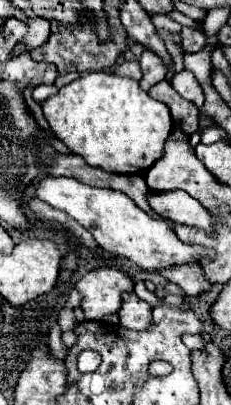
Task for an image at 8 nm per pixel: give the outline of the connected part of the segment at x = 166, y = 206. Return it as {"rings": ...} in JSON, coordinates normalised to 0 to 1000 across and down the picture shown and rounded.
{"rings":[[[732,472],[732,481],[645,477],[645,506],[758,551],[879,565],[896,580],[931,575],[931,536],[801,472]]]}

